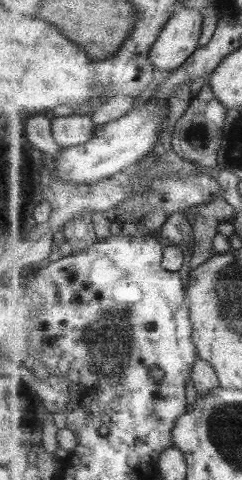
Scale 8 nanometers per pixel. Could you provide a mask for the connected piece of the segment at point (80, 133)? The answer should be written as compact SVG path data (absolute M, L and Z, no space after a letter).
M90 114L52 117L51 127L56 142L63 148L87 143L96 130Z

